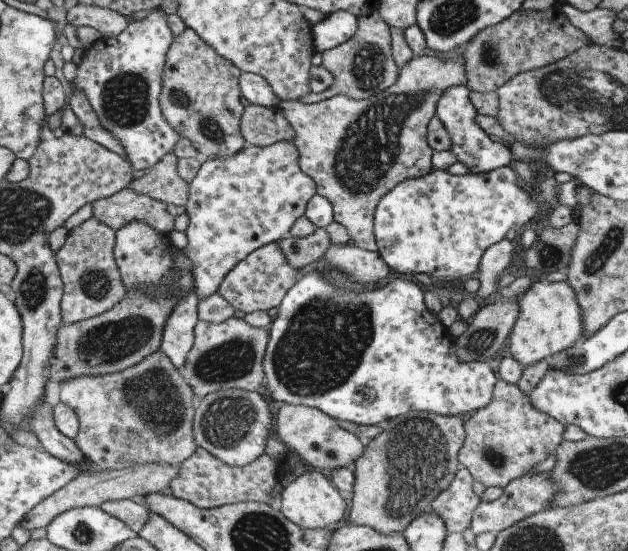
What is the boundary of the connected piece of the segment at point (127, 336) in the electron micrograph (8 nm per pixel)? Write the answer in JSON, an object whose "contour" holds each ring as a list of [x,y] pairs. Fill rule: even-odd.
{"contour":[[[166,234],[166,241],[170,244],[170,247],[176,250],[174,253],[174,268],[172,271],[176,272],[176,277],[184,281],[182,288],[178,289],[178,292],[169,299],[157,299],[154,295],[146,291],[127,291],[125,298],[108,311],[94,316],[93,318],[71,323],[70,325],[61,324],[57,330],[57,340],[53,347],[52,355],[48,360],[47,377],[51,382],[57,382],[59,384],[60,382],[77,377],[96,377],[116,373],[137,364],[143,357],[158,350],[162,326],[168,314],[171,312],[172,306],[179,297],[186,295],[189,291],[194,292],[188,258],[183,256],[182,250],[176,249],[173,244],[171,244],[168,234]]]}

